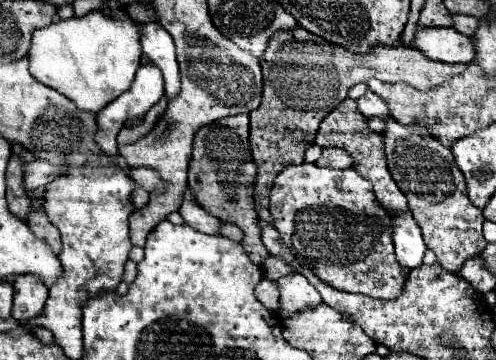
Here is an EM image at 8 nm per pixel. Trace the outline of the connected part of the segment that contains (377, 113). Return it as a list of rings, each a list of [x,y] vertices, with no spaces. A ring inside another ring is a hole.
[[[368,91],[364,97],[360,97],[358,101],[358,107],[360,107],[360,113],[370,119],[370,117],[378,117],[378,119],[388,119],[390,117],[390,111],[388,111],[388,105],[382,97],[378,97],[376,93]]]

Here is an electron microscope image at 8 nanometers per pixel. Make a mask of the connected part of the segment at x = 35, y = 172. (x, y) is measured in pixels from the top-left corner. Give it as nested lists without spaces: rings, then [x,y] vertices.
[[[32,161],[32,163],[26,163],[24,165],[24,189],[26,193],[32,193],[36,191],[38,187],[44,187],[48,181],[52,181],[54,177],[58,177],[62,165],[56,167],[56,165],[50,165],[46,161]]]

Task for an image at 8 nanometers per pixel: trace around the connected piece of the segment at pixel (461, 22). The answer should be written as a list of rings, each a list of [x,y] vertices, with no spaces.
[[[454,15],[454,29],[458,29],[460,33],[474,35],[478,25],[480,25],[480,19],[476,19],[472,15]]]

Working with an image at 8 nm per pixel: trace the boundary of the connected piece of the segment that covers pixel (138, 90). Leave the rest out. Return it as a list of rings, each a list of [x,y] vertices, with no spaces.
[[[142,65],[138,71],[136,71],[136,77],[132,81],[132,87],[122,93],[118,99],[114,99],[112,103],[108,103],[100,113],[98,113],[98,125],[100,125],[100,133],[96,137],[98,145],[104,149],[106,155],[114,157],[116,159],[116,135],[118,131],[124,127],[124,123],[130,119],[130,117],[140,117],[140,115],[146,115],[146,111],[156,105],[164,95],[164,79],[162,79],[162,71],[156,67],[156,65]]]

